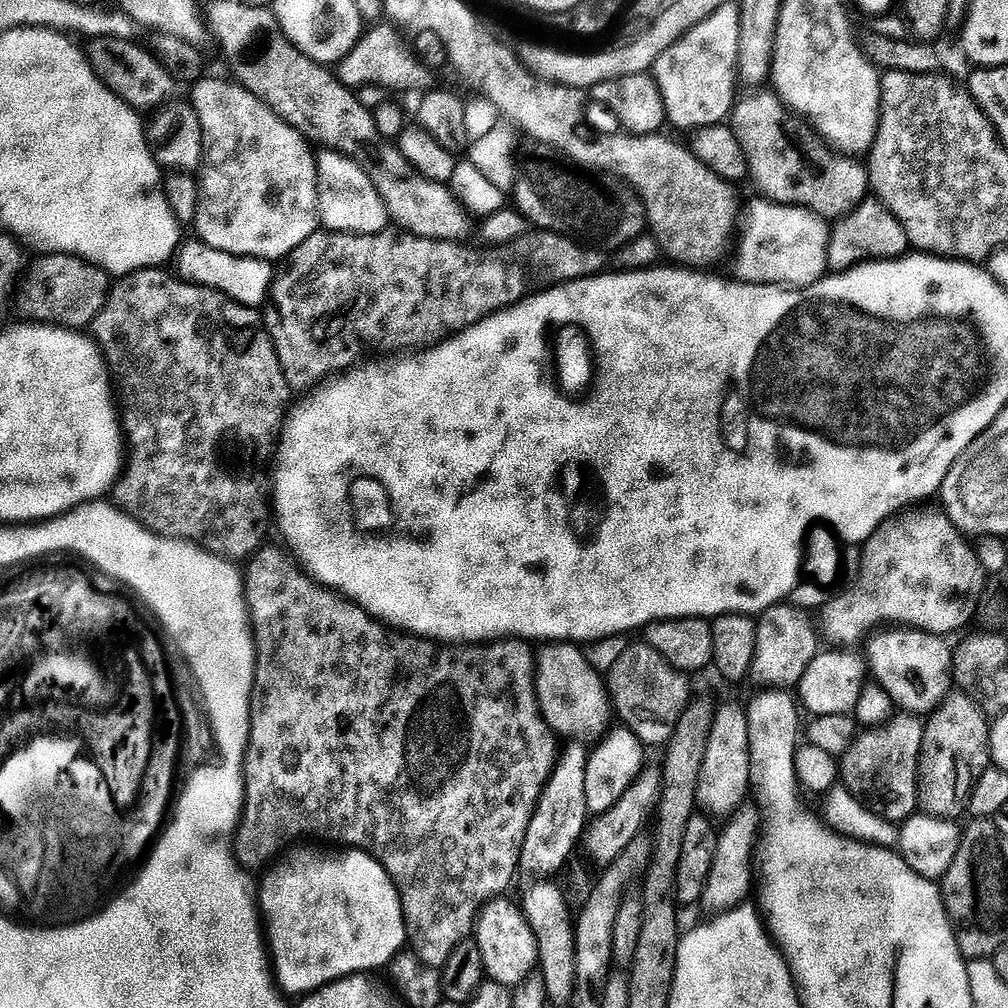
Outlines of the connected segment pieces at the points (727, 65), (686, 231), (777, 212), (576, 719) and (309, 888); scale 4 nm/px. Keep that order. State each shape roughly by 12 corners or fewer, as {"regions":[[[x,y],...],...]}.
{"regions":[[[740,4],[655,60],[667,121],[727,121],[738,84]],[[645,136],[634,191],[669,261],[708,270],[740,196],[685,145]],[[756,198],[741,284],[809,288],[829,271],[829,221]],[[556,642],[538,656],[541,716],[561,737],[599,741],[614,705],[605,677]],[[293,847],[258,896],[279,987],[391,965],[400,891],[359,850]]]}

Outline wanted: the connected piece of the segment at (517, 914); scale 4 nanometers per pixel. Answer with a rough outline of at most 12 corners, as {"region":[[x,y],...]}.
{"region":[[491,900],[474,943],[488,980],[515,989],[541,963],[519,907]]}

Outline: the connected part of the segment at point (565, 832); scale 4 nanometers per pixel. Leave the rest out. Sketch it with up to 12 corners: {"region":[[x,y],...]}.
{"region":[[586,756],[559,757],[520,848],[521,873],[552,878],[590,820]]}

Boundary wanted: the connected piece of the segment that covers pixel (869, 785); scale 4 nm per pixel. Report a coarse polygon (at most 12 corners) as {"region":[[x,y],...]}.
{"region":[[893,715],[839,757],[866,810],[917,815],[921,717]]}

